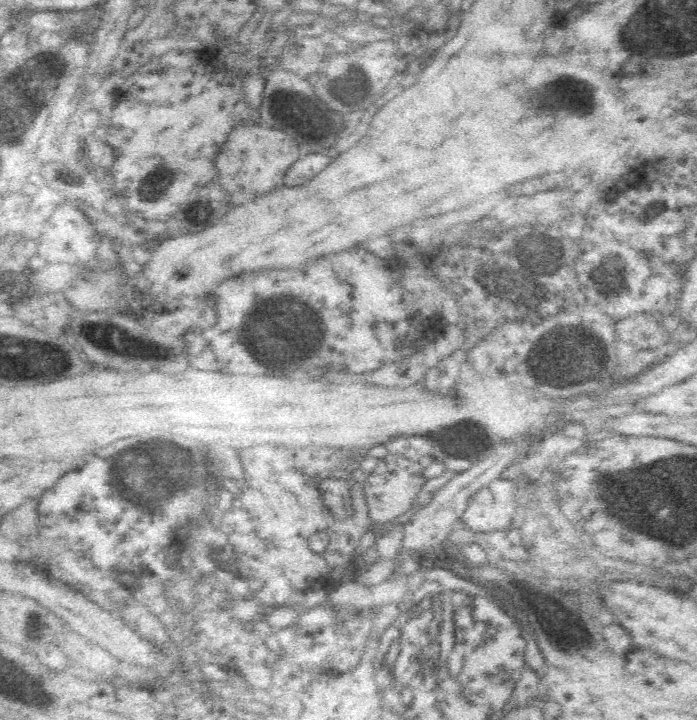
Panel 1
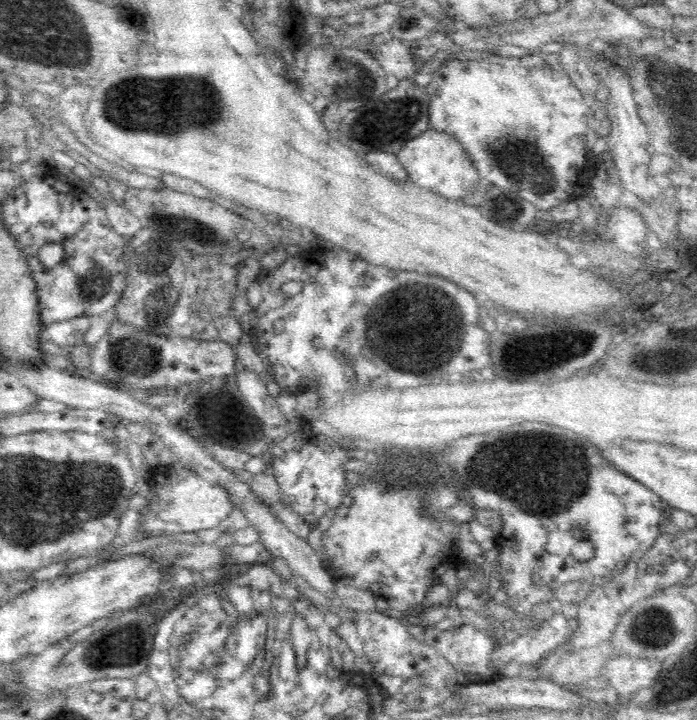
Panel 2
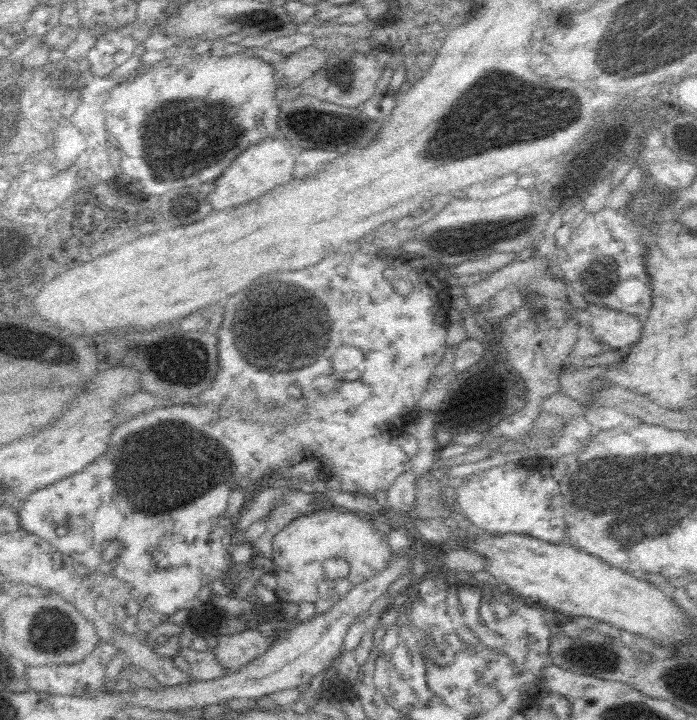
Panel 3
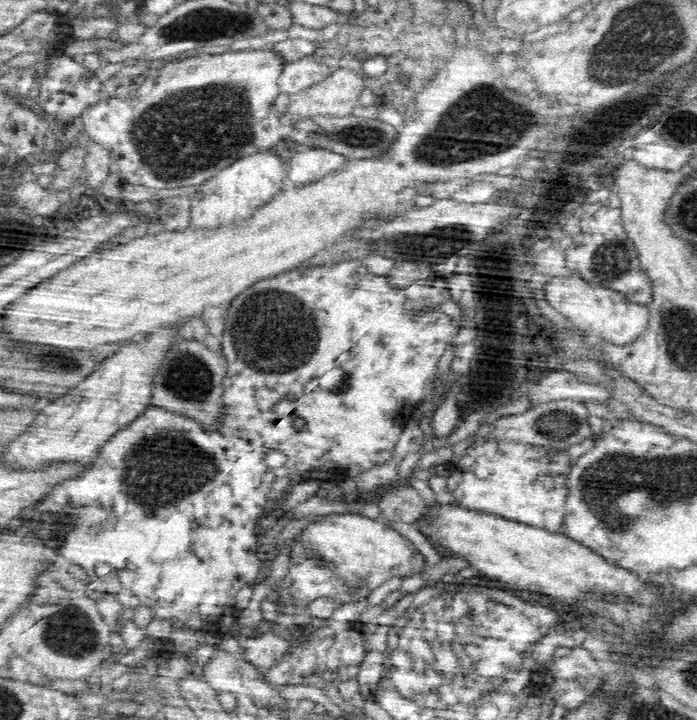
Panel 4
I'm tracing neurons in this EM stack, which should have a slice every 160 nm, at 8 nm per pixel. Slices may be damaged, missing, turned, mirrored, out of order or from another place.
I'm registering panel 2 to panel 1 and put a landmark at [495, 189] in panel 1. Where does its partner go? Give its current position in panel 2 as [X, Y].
[201, 189]

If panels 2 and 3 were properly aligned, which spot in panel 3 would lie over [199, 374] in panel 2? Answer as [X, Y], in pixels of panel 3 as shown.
[497, 374]

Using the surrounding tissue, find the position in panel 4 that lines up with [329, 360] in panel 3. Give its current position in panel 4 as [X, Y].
[323, 365]

